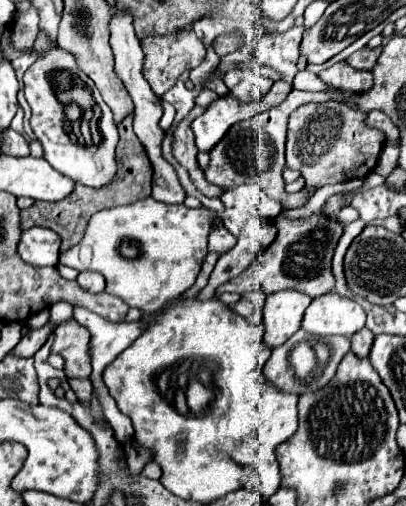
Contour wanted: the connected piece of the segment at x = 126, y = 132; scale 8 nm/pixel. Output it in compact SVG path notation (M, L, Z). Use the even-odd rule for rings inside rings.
M129 114L127 118L123 118L123 122L117 126L119 128L119 144L115 150L117 156L117 174L111 180L111 184L101 186L101 188L89 188L81 182L75 184L73 192L63 198L61 202L35 202L31 208L23 210L23 230L33 228L33 226L45 226L51 228L55 232L61 234L61 250L67 252L69 248L73 248L85 232L85 226L89 222L89 218L103 210L103 208L113 208L113 206L125 206L125 204L133 204L137 200L143 200L147 196L151 196L151 180L153 180L153 166L151 160L145 154L143 144L139 142L139 138L133 132L133 114Z

